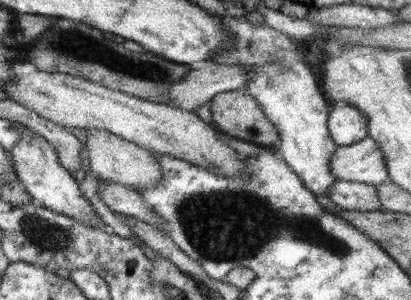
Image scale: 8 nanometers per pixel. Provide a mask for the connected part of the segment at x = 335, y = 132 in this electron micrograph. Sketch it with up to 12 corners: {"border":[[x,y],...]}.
{"border":[[346,104],[328,112],[330,137],[349,146],[368,137],[368,120]]}

